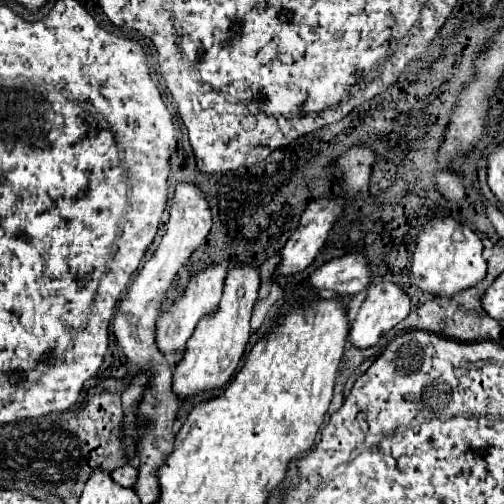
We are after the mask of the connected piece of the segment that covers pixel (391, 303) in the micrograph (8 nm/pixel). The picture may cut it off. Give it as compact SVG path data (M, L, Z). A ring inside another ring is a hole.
M378 283L368 289L368 295L350 325L348 341L354 349L368 349L378 343L394 325L410 313L408 295L394 283Z

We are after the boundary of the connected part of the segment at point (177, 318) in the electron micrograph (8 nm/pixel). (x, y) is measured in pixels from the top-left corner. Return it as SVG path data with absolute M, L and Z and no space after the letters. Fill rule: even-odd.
M222 261L220 265L208 265L204 271L200 271L198 275L190 277L188 285L184 287L182 295L178 301L174 301L162 315L158 321L158 333L156 333L156 345L160 349L160 353L170 355L174 353L174 365L178 365L186 353L186 343L192 337L198 321L210 313L214 313L218 309L220 297L222 297L222 285L224 285L224 277L228 271L228 263Z

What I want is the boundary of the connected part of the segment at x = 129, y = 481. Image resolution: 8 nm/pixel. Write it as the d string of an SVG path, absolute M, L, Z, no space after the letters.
M124 465L112 471L112 481L122 487L132 487L136 481L136 469L132 465Z

